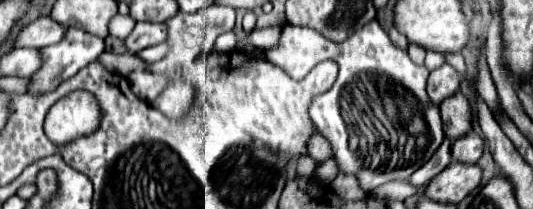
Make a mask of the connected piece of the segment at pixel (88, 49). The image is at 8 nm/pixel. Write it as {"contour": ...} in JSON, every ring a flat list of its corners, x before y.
{"contour":[[68,28,62,42,40,50,44,64,32,76,30,92,48,92,72,78,104,52,104,40,78,28]]}

